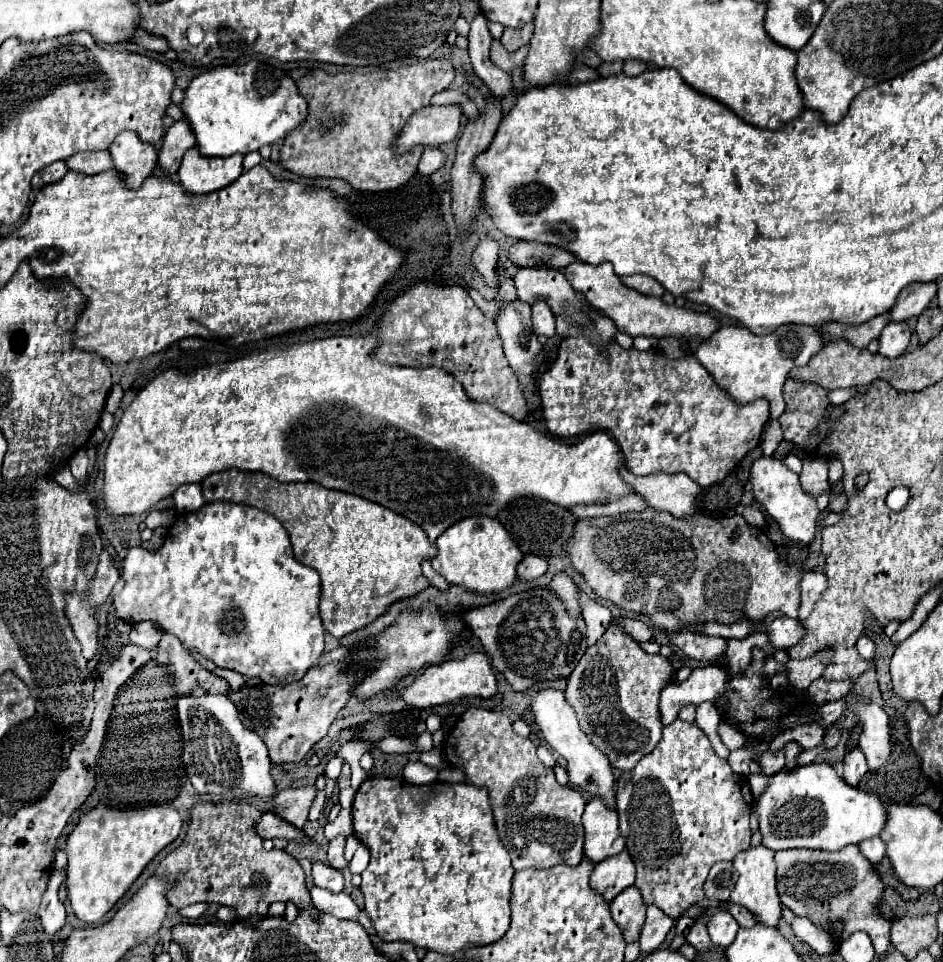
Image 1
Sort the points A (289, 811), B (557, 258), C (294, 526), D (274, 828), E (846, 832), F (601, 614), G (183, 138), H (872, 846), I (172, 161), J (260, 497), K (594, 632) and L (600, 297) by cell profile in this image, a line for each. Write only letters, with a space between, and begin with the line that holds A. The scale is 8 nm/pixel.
A
B
C J
D
E
F K
G I
H
L

